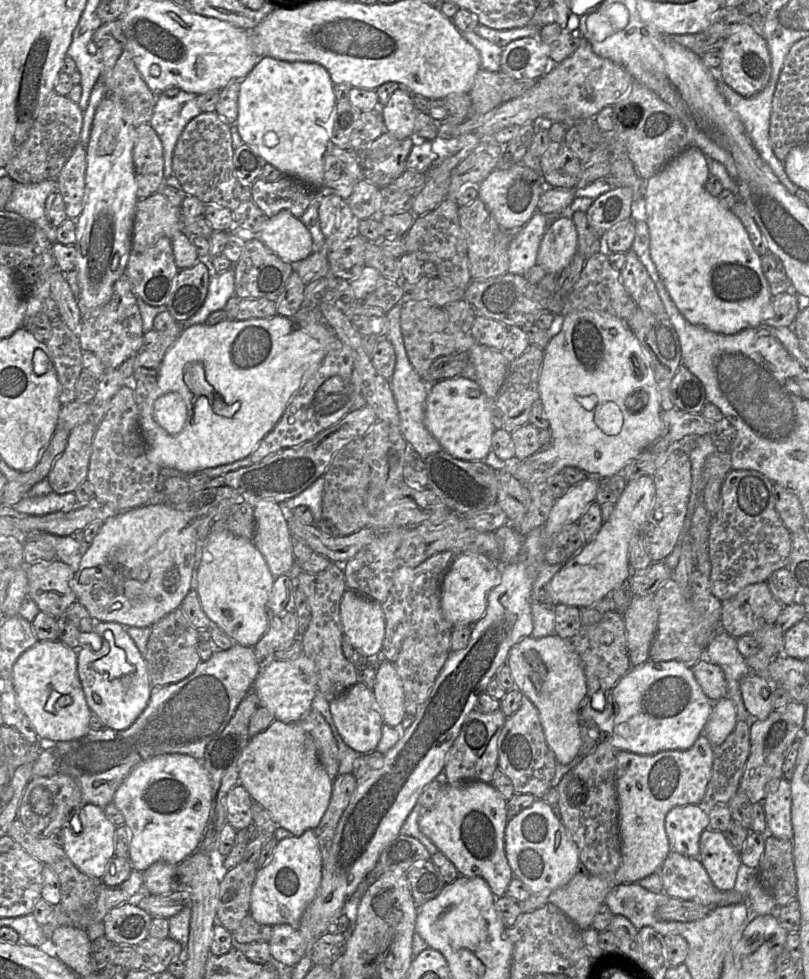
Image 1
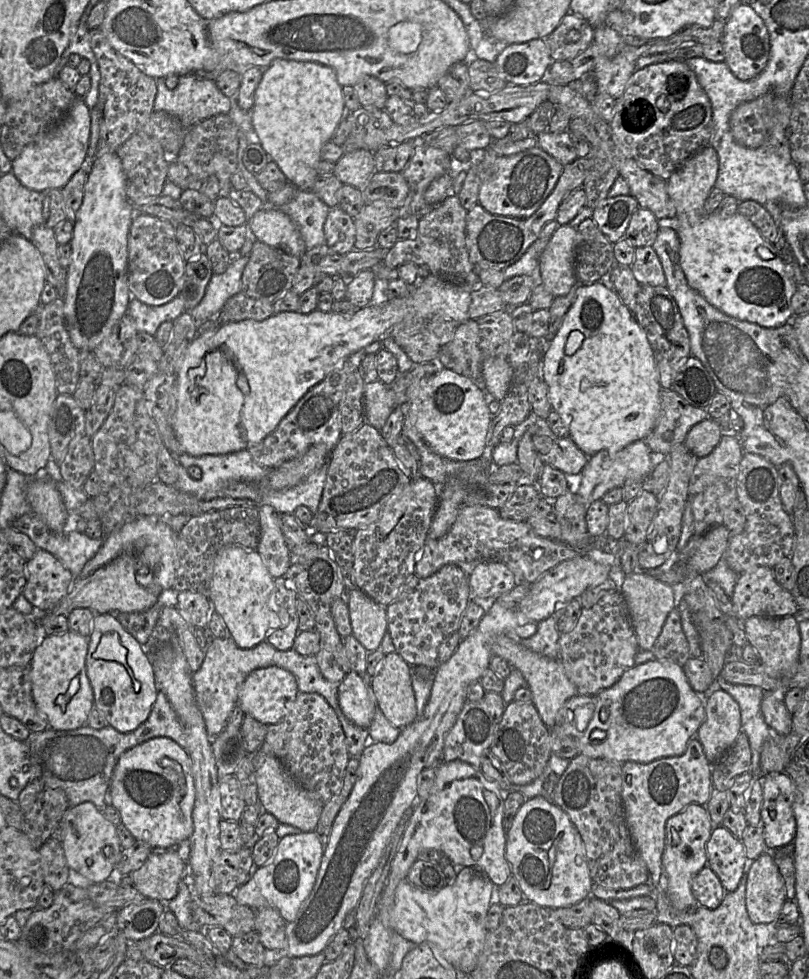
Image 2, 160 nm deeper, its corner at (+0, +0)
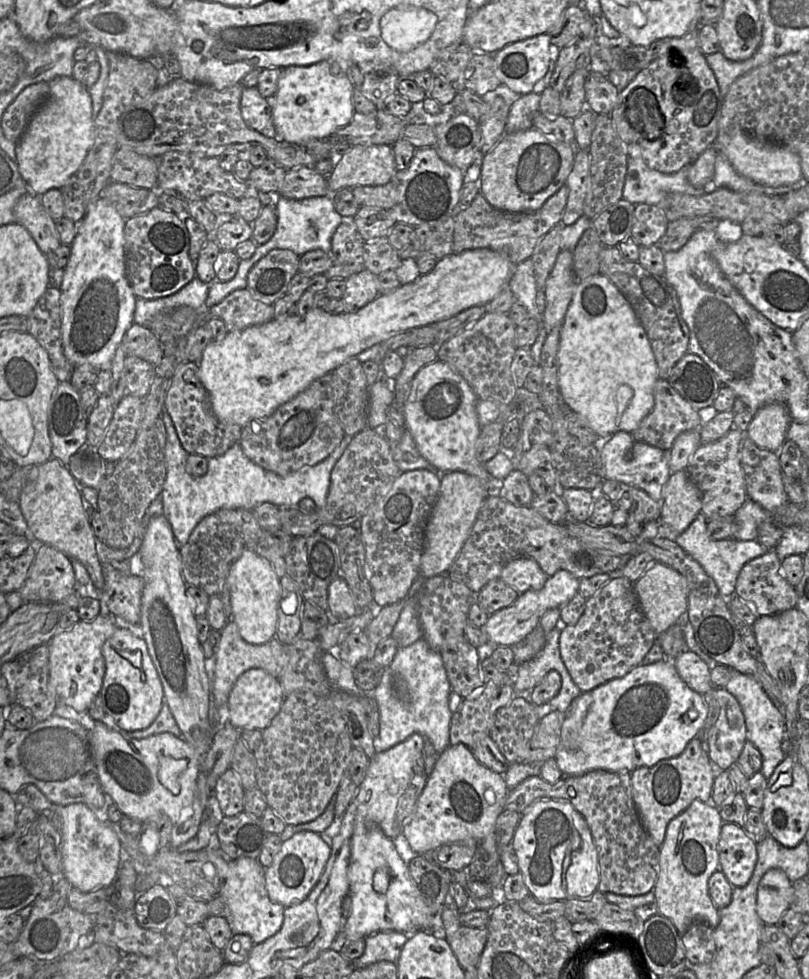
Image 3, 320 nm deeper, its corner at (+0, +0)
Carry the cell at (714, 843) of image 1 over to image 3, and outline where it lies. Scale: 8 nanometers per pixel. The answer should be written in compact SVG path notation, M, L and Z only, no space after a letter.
M724 822L717 849L719 870L733 886L746 886L757 862L757 843L742 826Z

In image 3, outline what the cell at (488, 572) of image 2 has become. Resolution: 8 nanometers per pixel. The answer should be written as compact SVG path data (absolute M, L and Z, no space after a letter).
M520 557L510 561L501 571L499 578L519 594L523 594L542 589L548 576L534 559Z

